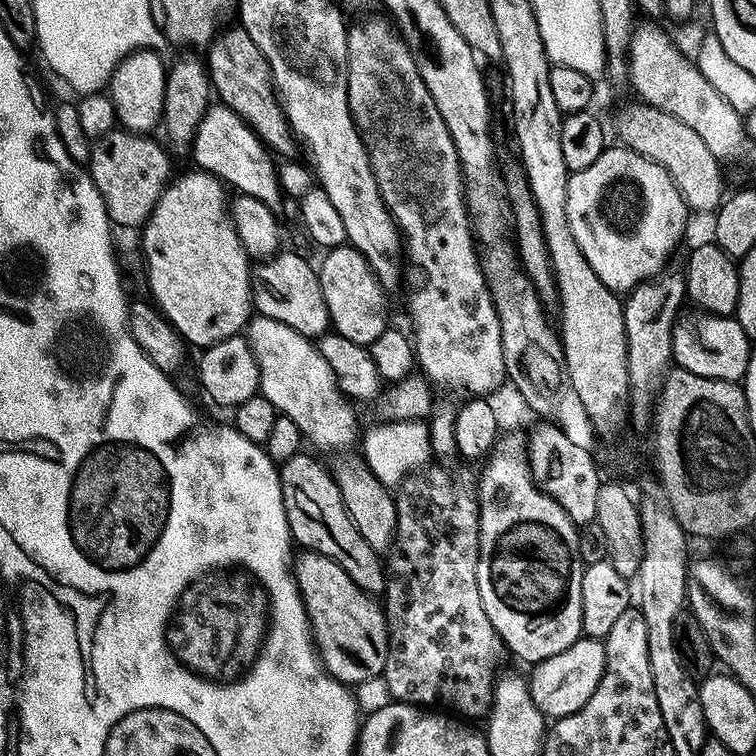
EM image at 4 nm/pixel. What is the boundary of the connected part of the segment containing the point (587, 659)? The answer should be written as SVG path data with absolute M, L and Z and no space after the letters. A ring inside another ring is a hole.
M581 638L574 642L574 646L566 646L562 654L554 654L554 658L546 658L541 664L531 669L532 676L527 677L530 698L534 698L534 706L546 718L559 718L569 716L578 711L594 694L598 682L604 673L603 640Z

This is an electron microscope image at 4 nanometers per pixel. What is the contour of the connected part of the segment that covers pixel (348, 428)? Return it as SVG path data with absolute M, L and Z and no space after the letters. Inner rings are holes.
M253 315L246 325L246 339L260 371L259 395L270 398L274 402L277 413L288 416L298 426L301 437L320 448L348 448L357 443L356 418L348 406L349 401L342 395L342 389L337 376L331 372L326 358L307 336L294 330L285 322L275 321L274 318Z

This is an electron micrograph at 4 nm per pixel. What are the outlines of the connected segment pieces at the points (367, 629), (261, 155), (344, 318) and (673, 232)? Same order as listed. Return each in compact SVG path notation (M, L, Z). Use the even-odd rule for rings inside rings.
M301 551L294 560L294 575L304 600L310 635L327 672L345 686L377 679L384 671L387 656L387 617L381 603L360 589L338 562L317 552Z
M221 102L213 103L206 111L196 130L196 137L190 141L195 167L201 172L219 176L225 185L232 184L237 193L253 196L270 209L279 209L282 201L280 182L276 177L277 167L263 141L249 128L247 121L232 108Z
M345 242L323 253L324 261L318 264L322 295L329 310L331 327L338 335L351 342L370 346L378 334L390 327L388 304L384 301L386 289L372 272L366 258L351 244Z
M605 147L598 162L586 166L586 170L578 170L569 175L566 218L569 220L570 233L597 278L601 279L610 291L627 294L645 280L651 280L665 271L667 264L664 263L671 258L672 251L679 246L680 239L684 236L690 209L664 167L632 151L631 148L615 147Z

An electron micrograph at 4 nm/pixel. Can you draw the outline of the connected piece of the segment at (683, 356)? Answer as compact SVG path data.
M703 310L691 311L677 316L676 325L672 327L675 367L690 370L690 374L698 374L702 378L743 381L754 348L748 345L751 344L750 337L742 330L742 326L732 316L716 316L713 312Z

